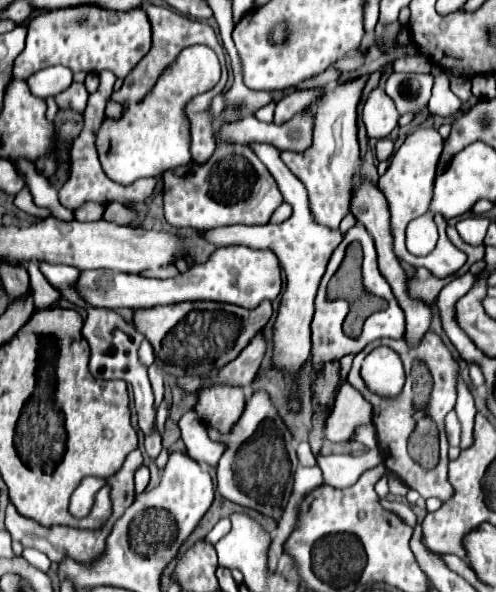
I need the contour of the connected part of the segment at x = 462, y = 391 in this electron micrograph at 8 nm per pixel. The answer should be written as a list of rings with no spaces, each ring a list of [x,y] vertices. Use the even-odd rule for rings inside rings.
[[[459,378],[457,384],[457,404],[455,404],[455,412],[459,416],[459,422],[463,426],[463,434],[461,434],[461,448],[469,448],[469,444],[473,444],[473,420],[475,420],[475,402],[473,396],[469,392],[469,388],[465,386],[465,382]]]

